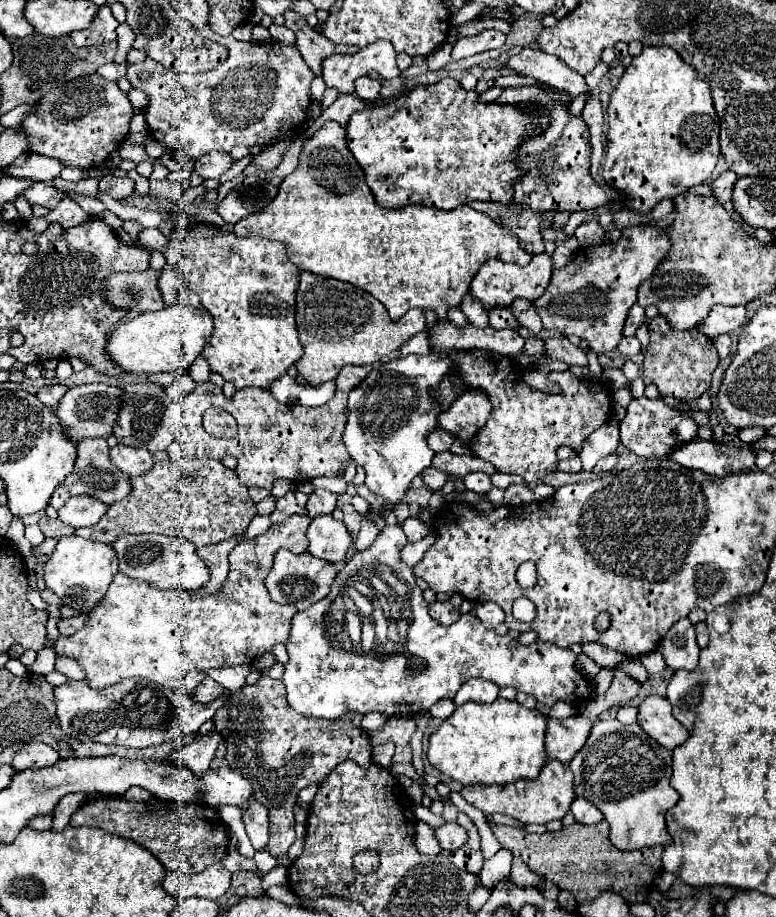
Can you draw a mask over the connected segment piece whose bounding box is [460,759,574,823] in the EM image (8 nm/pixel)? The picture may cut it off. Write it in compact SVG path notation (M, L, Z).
M550 759L542 767L538 779L532 779L532 781L520 779L508 785L466 785L462 787L460 795L470 805L484 811L486 815L502 813L522 823L548 823L554 819L562 819L568 813L570 803L574 801L574 777L564 763Z

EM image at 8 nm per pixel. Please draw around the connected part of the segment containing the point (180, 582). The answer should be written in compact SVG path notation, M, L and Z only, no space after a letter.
M124 535L118 537L112 547L118 553L120 561L120 573L142 579L150 587L156 589L200 589L210 581L210 571L206 569L206 563L202 557L198 557L196 547L188 539L180 537L168 537L168 535Z

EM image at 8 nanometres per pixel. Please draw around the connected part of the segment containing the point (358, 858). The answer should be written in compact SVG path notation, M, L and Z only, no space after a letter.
M366 849L366 853L354 855L354 869L358 869L358 873L366 875L372 873L372 869L376 867L378 867L378 853L374 853L374 849Z

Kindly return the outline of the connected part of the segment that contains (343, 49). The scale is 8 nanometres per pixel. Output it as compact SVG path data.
M292 11L284 13L284 19L286 19L286 27L290 27L296 33L296 47L298 47L302 59L314 71L314 75L320 75L322 61L328 55L334 55L334 53L348 53L348 55L352 55L352 53L358 51L356 45L336 45L336 43L328 41L326 37L318 35L314 29L308 27L304 17L300 17L300 15L292 13Z

